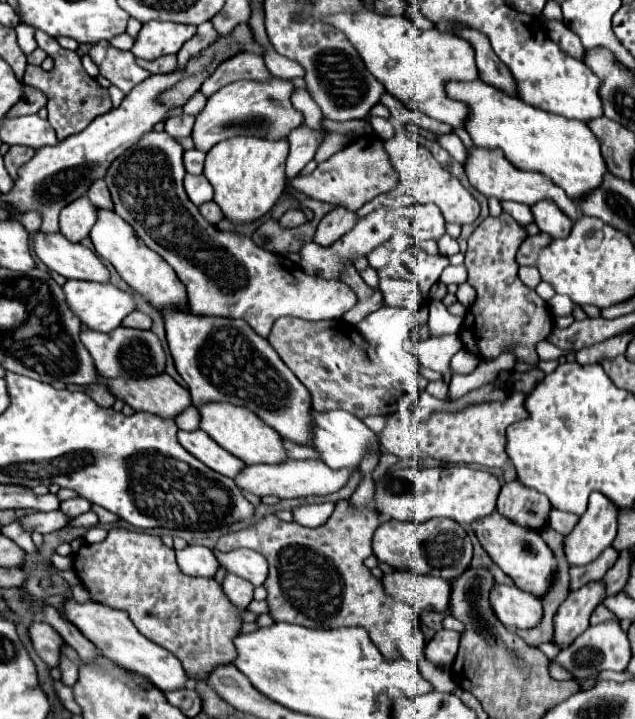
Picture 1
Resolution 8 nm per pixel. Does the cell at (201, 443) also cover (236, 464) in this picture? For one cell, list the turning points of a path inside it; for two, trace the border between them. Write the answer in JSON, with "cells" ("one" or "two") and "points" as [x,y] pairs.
{"cells":"one","points":[[219,451]]}

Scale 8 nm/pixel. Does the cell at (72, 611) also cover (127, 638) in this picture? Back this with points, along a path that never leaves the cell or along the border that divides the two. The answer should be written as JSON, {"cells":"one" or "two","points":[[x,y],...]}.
{"cells":"one","points":[[84,614]]}

